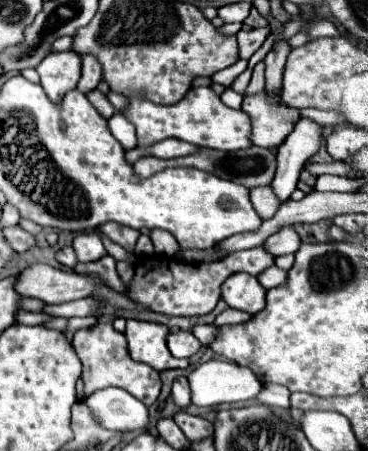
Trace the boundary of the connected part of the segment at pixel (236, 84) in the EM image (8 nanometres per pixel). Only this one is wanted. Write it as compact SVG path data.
M245 69L233 83L231 83L231 89L233 91L237 91L237 93L243 93L245 89L247 89L247 85L249 85L249 81L251 81L253 69Z

